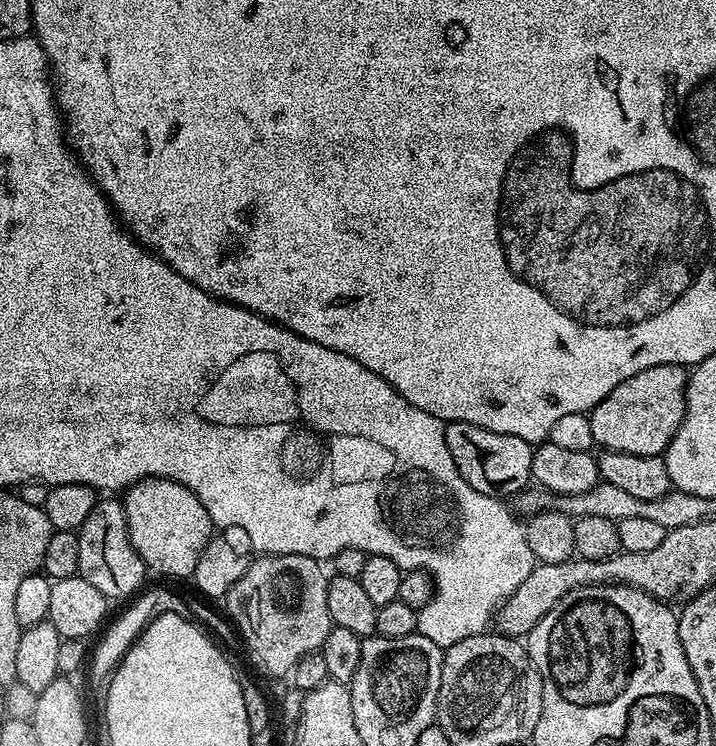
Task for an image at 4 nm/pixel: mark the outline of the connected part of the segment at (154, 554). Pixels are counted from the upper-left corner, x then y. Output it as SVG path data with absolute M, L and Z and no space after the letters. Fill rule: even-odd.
M150 476L123 493L126 526L134 550L145 565L164 576L191 577L202 550L214 536L214 525L206 506L185 484Z

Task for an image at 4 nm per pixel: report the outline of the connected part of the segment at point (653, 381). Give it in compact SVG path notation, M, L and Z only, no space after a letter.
M682 364L650 366L650 370L642 370L642 374L618 382L591 410L594 445L610 452L663 457L684 421L687 392L688 372Z

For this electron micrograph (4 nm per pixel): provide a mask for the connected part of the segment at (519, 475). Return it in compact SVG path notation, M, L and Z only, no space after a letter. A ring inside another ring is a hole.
M451 422L444 429L446 450L458 466L458 474L484 496L512 498L525 491L532 480L533 445L510 434L498 434L470 422Z

